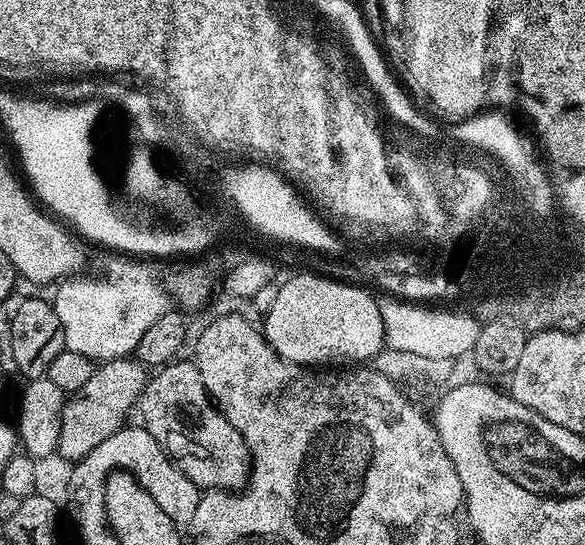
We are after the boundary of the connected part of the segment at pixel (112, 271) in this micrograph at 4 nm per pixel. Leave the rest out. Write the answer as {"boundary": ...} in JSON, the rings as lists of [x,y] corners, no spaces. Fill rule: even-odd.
{"boundary":[[[117,255],[106,259],[102,276],[82,274],[61,281],[53,302],[62,324],[65,349],[78,352],[93,362],[131,355],[151,324],[170,306],[167,289],[143,261]]]}

